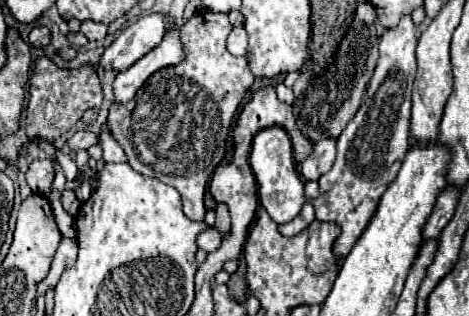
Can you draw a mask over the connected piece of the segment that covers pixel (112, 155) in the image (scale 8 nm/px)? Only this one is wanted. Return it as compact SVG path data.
M108 130L100 134L100 144L102 144L102 152L104 152L102 156L106 162L126 162L128 160L124 156L124 150L120 148L120 144L114 140L114 136Z

